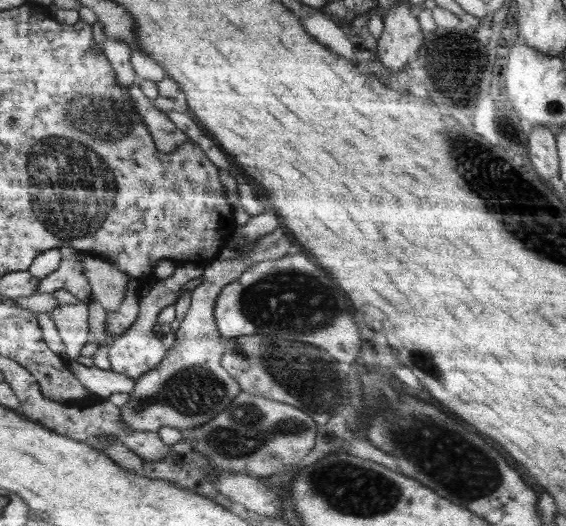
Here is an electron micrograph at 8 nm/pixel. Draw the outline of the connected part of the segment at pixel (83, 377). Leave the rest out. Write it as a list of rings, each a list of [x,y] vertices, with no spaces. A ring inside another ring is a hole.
[[[67,359],[67,366],[70,367],[70,371],[77,373],[77,378],[81,380],[84,387],[103,398],[107,398],[113,393],[129,394],[135,386],[135,381],[131,377],[112,369],[87,367],[69,359]]]

